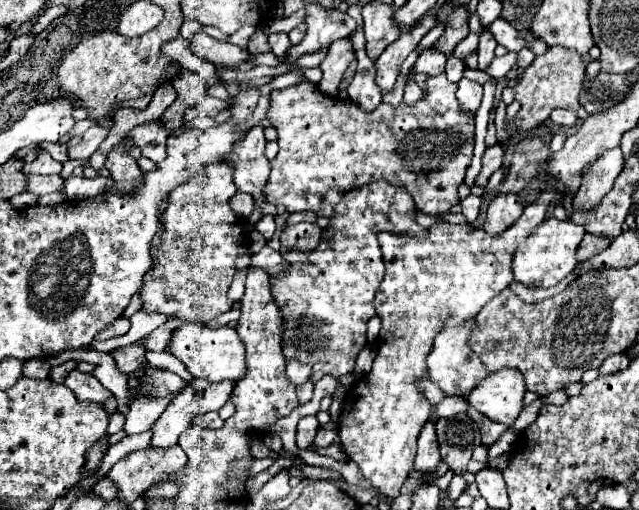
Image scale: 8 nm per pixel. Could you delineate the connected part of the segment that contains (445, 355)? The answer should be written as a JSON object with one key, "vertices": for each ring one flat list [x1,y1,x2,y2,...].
{"vertices":[[448,317,446,325,434,339,434,347,432,347,430,355,426,357,426,363,428,363,426,377,434,385,438,385,444,395,468,395,470,389,480,379,484,379,488,373,486,367,482,365,482,361,478,361,478,357,474,357,474,351,468,345,468,337,470,337,470,331,474,331,474,325,476,325,476,319,458,323,456,317]]}

